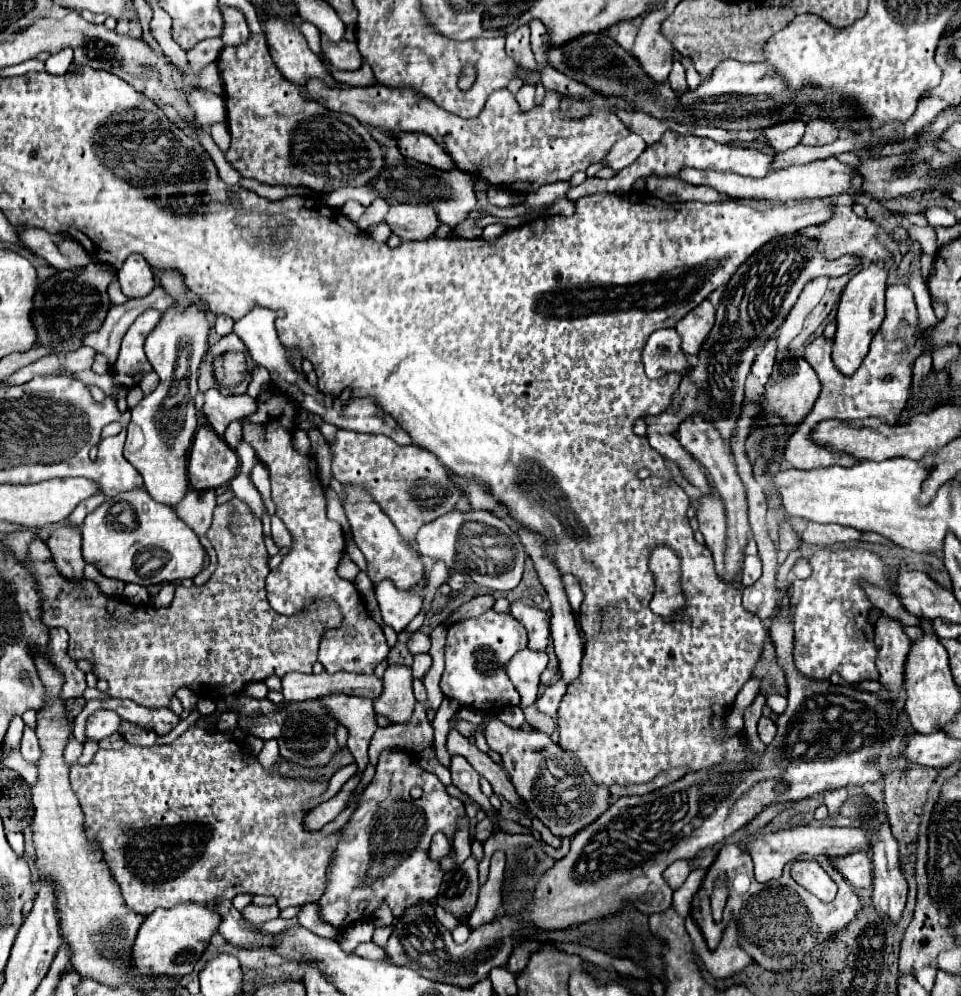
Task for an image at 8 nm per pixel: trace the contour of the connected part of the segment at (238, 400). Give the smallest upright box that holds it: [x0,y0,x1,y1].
[202,389,256,435]

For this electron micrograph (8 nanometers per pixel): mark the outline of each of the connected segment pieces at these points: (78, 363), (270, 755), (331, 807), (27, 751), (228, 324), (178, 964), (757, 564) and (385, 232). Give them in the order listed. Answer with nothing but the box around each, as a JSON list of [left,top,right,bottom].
[[64,347,96,371],[258,739,278,769],[306,771,362,831],[20,727,42,763],[214,315,234,337],[132,903,222,977],[742,555,762,585],[370,222,391,242]]

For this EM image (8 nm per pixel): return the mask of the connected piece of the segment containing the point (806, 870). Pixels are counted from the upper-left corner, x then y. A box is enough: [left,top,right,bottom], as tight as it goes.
[792,861,834,901]

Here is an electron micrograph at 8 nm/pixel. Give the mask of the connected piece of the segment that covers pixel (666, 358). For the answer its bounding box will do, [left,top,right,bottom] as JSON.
[642,329,690,377]

